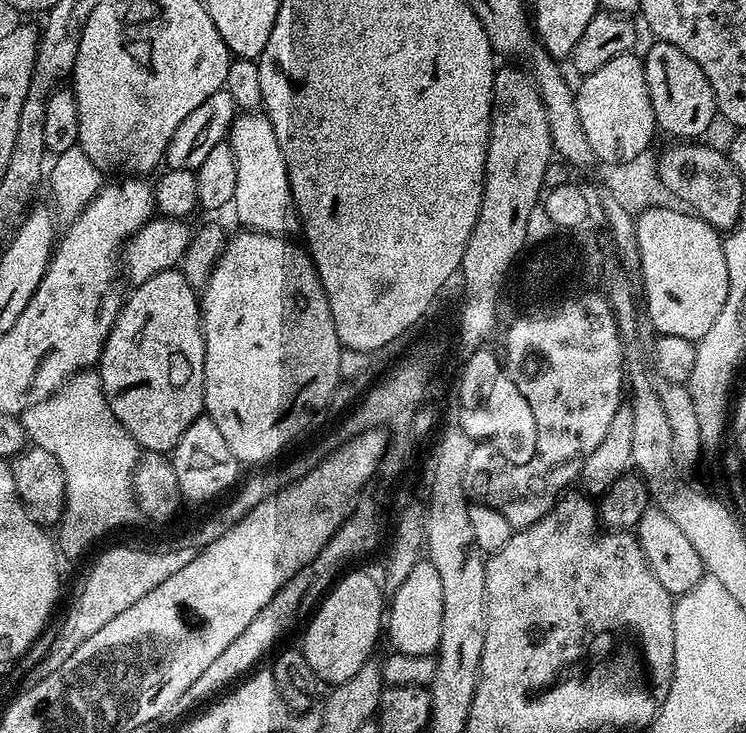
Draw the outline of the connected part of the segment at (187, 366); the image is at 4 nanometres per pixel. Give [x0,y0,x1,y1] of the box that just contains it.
[98,268,204,454]

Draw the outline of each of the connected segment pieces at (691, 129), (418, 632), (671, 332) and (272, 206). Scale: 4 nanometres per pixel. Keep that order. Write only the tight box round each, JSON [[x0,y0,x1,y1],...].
[[642,42,718,138],[386,558,442,656],[635,207,728,342],[227,111,301,238]]

